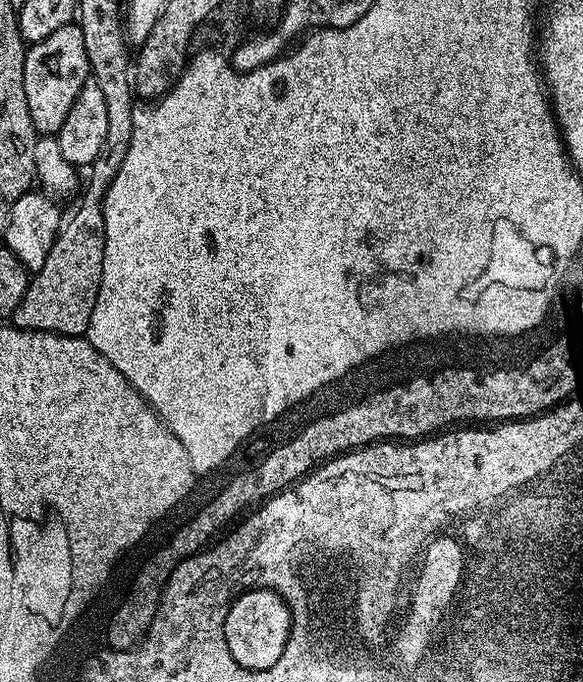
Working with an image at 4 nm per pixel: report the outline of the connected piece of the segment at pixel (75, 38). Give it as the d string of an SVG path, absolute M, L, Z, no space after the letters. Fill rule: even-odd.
M74 22L64 25L44 40L31 43L25 51L23 74L30 122L34 122L37 133L59 133L66 114L70 114L70 106L74 106L74 98L78 98L78 90L82 90L91 75L80 26Z

